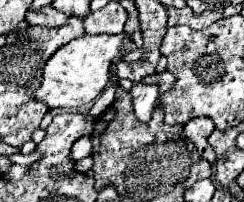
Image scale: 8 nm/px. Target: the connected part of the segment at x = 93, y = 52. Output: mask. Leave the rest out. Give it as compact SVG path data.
M85 33L83 37L69 41L67 45L57 49L53 57L49 57L43 69L41 85L39 89L33 91L33 97L39 101L45 101L49 107L65 107L65 109L83 107L91 103L107 85L111 61L117 55L123 55L133 49L135 45L125 33L121 35L87 35Z

